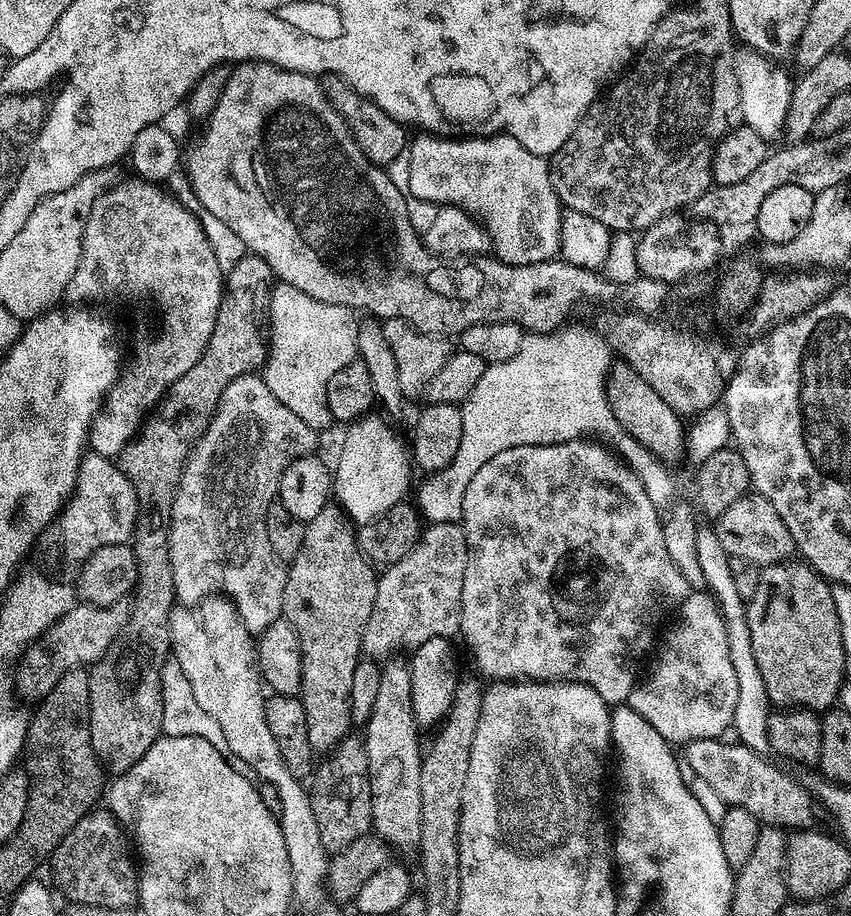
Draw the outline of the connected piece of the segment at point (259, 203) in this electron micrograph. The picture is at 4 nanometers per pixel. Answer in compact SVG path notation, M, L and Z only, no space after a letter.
M261 60L237 63L232 69L232 76L226 82L226 90L222 90L222 98L218 98L203 128L204 137L186 152L188 180L192 183L192 192L196 195L197 202L214 219L221 220L248 247L245 249L251 255L267 260L272 268L273 277L279 283L294 286L294 290L302 290L302 294L310 294L310 298L318 298L318 302L330 302L353 310L361 308L361 313L375 316L381 321L402 319L407 324L413 324L419 332L425 332L427 336L456 338L470 326L486 322L514 322L529 333L555 332L571 321L568 319L572 316L572 307L575 304L604 304L607 300L614 299L618 292L617 285L599 271L570 265L561 258L533 264L507 264L497 260L492 254L457 256L449 260L434 255L424 244L421 233L416 232L414 226L410 226L410 214L406 214L406 196L401 185L391 180L381 165L371 164L366 158L338 110L334 110L334 106L326 98L315 75L286 70Z

